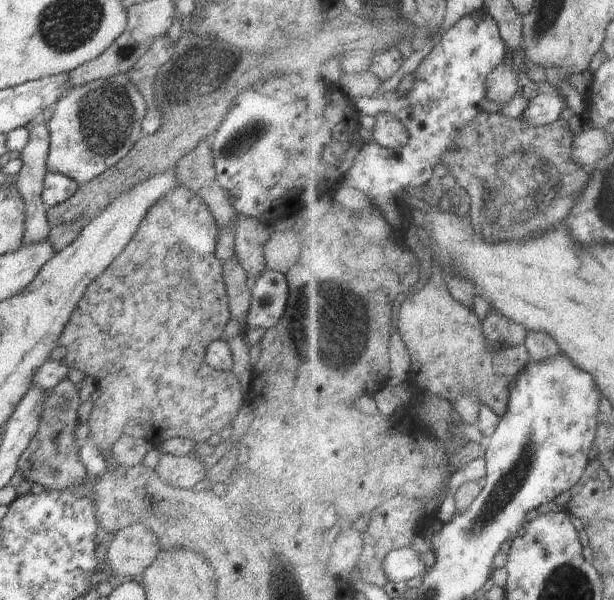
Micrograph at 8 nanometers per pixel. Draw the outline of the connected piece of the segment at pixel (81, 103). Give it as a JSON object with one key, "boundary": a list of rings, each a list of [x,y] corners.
{"boundary":[[[118,74],[106,79],[97,79],[90,83],[71,88],[55,104],[55,111],[47,123],[50,130],[50,141],[46,165],[49,171],[61,173],[72,178],[80,186],[89,183],[96,176],[115,166],[121,158],[129,154],[145,133],[141,121],[147,112],[146,102],[139,89],[128,77],[128,74]]]}

